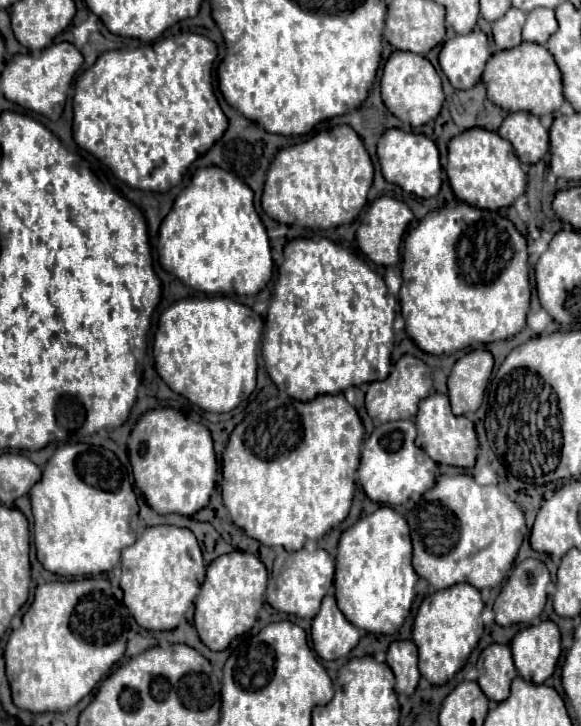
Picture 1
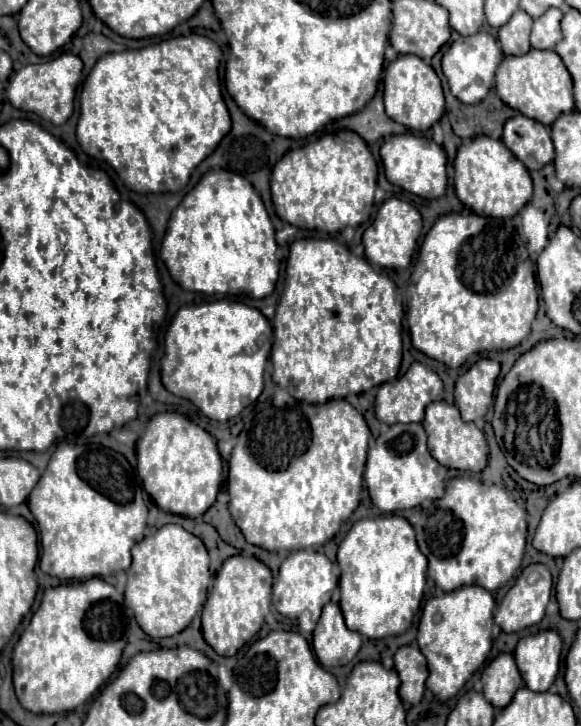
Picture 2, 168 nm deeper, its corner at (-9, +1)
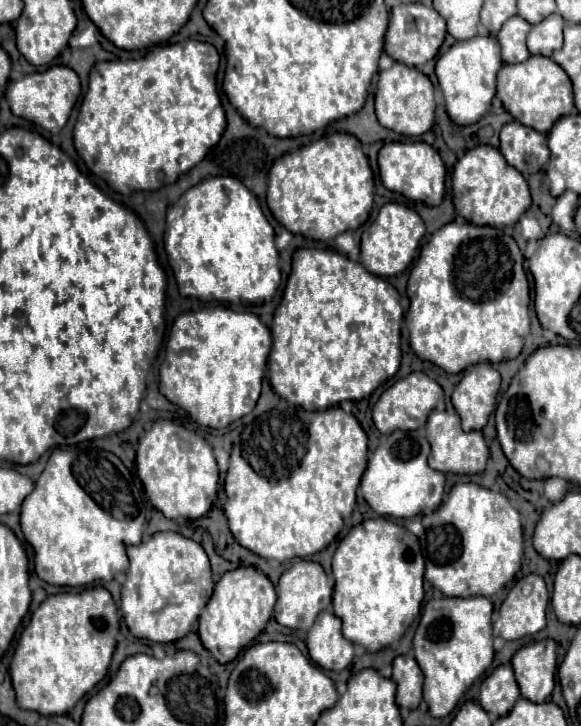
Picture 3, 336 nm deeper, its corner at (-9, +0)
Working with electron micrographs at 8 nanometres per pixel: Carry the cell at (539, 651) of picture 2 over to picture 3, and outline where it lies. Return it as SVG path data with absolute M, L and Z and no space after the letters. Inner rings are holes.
M552 639L530 643L512 657L516 683L524 699L544 703L554 689L556 643Z

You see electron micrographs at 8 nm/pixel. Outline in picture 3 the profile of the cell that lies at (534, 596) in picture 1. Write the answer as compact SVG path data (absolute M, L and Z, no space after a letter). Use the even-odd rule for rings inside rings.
M526 575L510 589L494 623L494 635L508 641L538 633L546 627L548 589L540 575Z

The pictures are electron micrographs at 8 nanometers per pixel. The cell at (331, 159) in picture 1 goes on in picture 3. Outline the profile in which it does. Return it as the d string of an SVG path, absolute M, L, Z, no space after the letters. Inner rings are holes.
M336 132L322 137L291 153L282 155L272 165L268 173L268 207L278 223L282 223L288 231L300 233L304 237L316 241L330 241L344 231L358 229L370 215L374 195L372 171L368 165L368 157L362 151L360 141L354 135Z

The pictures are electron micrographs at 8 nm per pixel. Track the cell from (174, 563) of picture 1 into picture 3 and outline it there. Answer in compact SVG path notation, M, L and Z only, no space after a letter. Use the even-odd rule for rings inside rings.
M176 531L152 535L146 543L128 547L130 569L122 585L120 609L130 633L154 643L172 643L192 631L212 595L212 573L200 543Z

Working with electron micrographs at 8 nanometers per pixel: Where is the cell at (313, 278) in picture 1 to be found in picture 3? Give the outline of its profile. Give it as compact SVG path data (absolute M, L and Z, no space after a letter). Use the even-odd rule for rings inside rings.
M298 249L292 257L292 273L288 277L288 283L286 283L286 289L284 289L284 295L282 295L282 303L274 313L274 323L270 328L272 348L270 359L268 359L268 375L270 375L272 389L282 399L286 399L288 403L302 407L302 409L308 409L308 411L334 407L342 401L360 401L360 399L368 397L374 389L378 389L382 383L386 383L390 377L396 375L396 371L400 367L400 325L402 325L400 295L390 283L386 283L378 275L372 275L364 265L350 261L346 255L340 255L338 251L332 251L332 249Z

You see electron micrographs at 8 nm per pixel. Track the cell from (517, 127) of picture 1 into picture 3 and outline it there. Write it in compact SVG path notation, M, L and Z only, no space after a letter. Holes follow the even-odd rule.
M514 121L500 131L500 153L506 163L516 167L524 177L538 173L550 157L546 135Z

